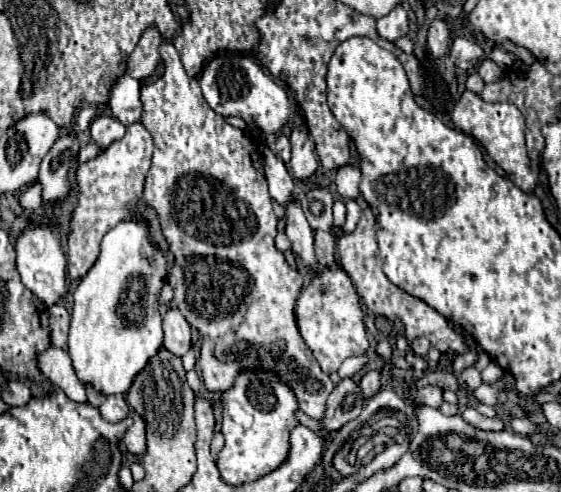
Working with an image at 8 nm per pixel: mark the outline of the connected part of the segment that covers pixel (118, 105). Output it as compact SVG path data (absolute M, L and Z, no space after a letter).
M123 74L111 88L109 108L113 118L119 120L123 126L137 122L143 110L139 100L139 82L129 74Z

